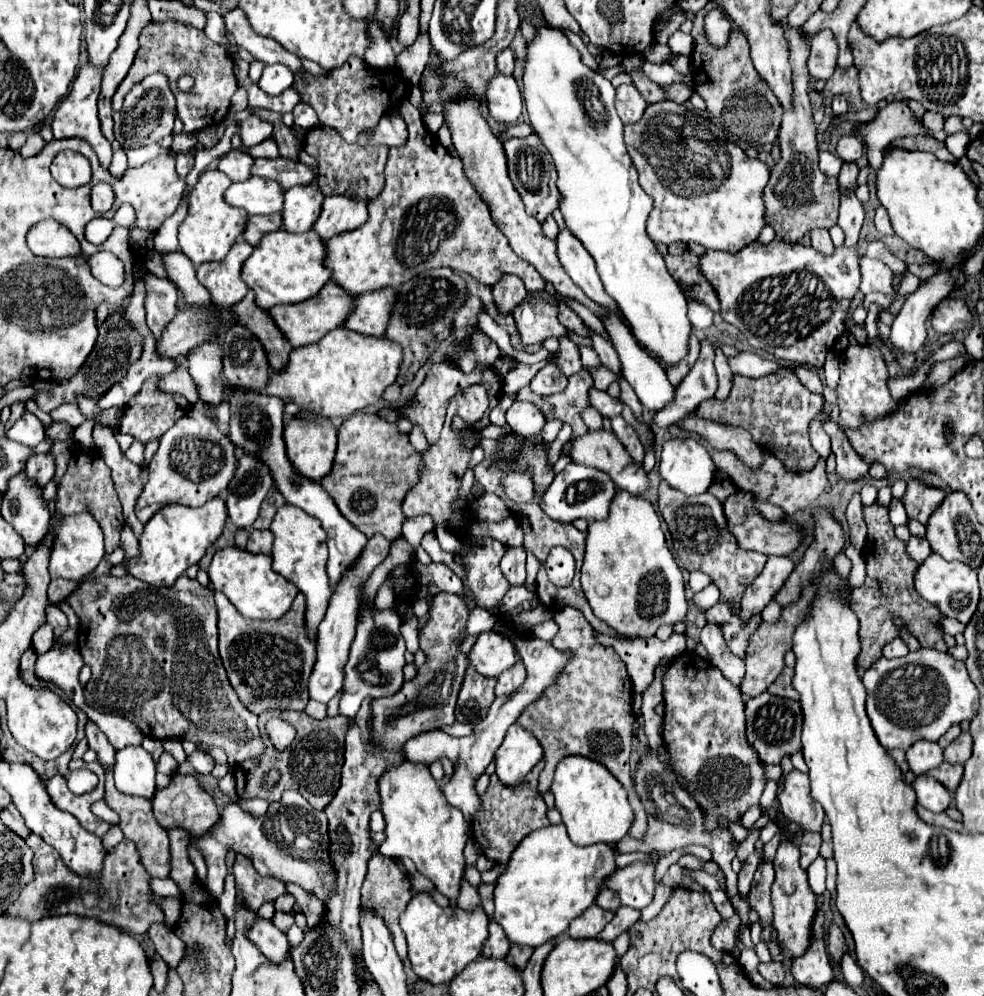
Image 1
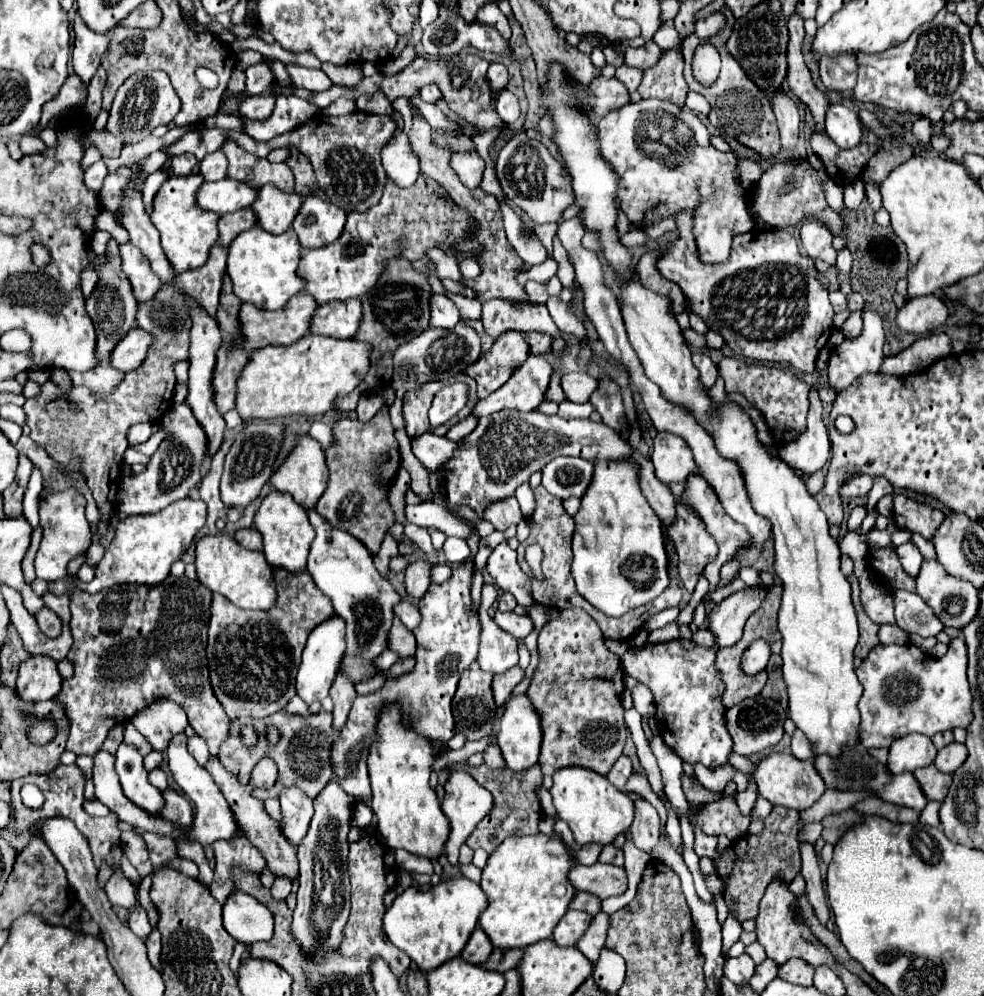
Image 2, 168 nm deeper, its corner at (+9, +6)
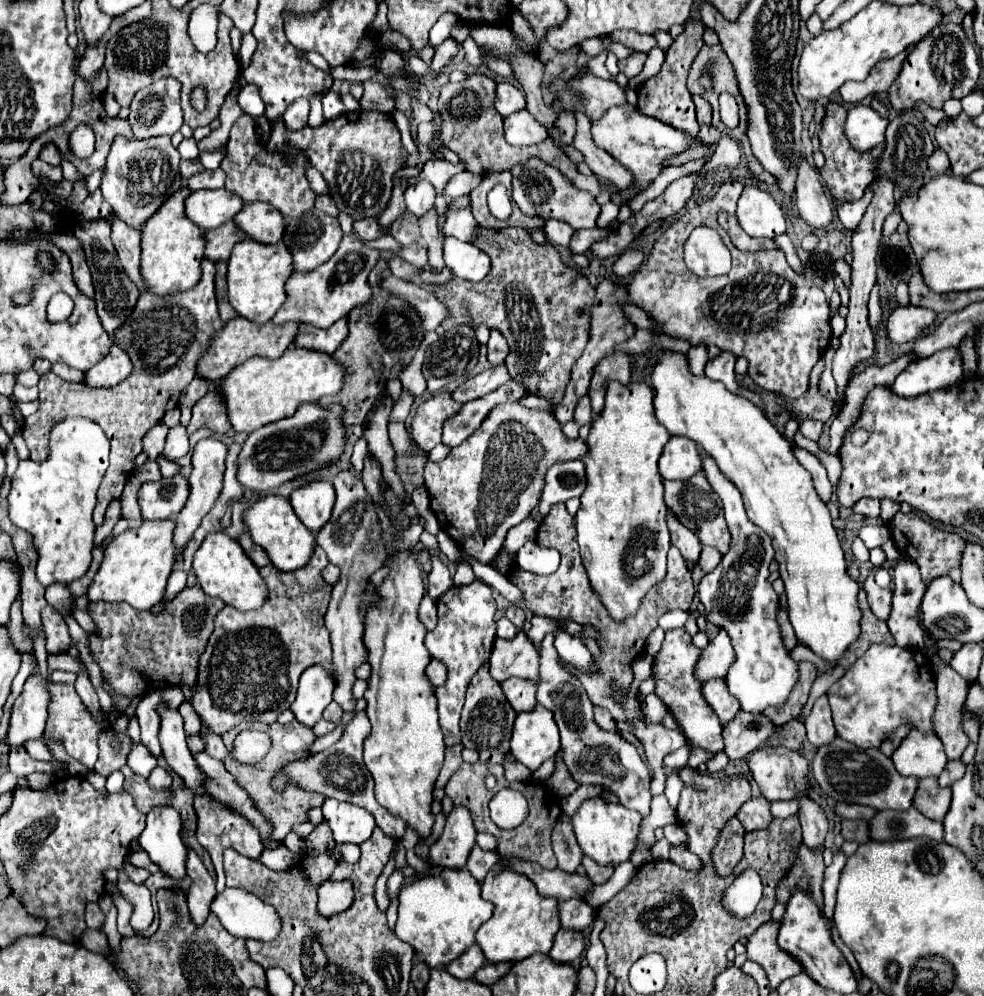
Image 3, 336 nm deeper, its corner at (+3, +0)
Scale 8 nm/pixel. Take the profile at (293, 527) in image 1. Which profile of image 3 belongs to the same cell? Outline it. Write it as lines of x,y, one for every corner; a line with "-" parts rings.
264,496
244,512
244,520
248,524
248,532
250,532
252,540
268,552
270,562
278,570
294,572
298,568
304,568
310,562
310,558
314,554
314,548
316,548
314,532
308,532
308,528
304,528
304,524
294,514
294,508
292,508
288,498
284,498
284,496

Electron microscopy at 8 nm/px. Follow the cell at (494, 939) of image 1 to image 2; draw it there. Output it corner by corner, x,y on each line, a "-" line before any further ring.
474,930
474,934
470,936
468,944
464,946
464,954
462,960
464,962
470,962
470,964
482,964
486,962
486,958
492,954
492,946
490,946
490,940
486,938
486,934
482,934
482,930

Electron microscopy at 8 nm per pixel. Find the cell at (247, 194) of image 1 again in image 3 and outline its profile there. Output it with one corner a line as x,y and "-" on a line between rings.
226,188
196,190
186,198
186,216
202,230
212,230
226,224
242,208
244,202
240,202
240,196
232,196

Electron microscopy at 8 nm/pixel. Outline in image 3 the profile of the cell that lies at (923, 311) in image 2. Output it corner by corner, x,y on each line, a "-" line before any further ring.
898,306
886,322
888,336
896,344
906,344
910,340
916,340
920,336
920,330
932,326
936,318
938,314
928,308

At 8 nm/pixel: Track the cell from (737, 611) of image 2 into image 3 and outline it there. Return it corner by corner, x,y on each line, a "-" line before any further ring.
718,632
716,638
702,650
702,658
696,666
696,678
700,682
708,682
716,676
726,676
732,660
732,642
728,640
728,632

